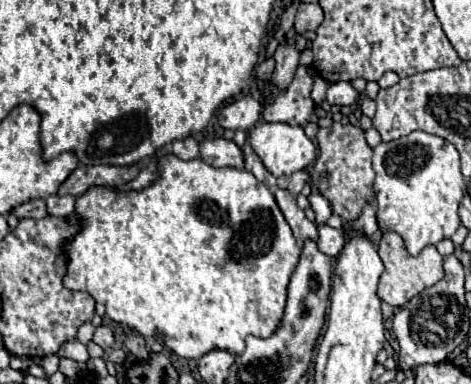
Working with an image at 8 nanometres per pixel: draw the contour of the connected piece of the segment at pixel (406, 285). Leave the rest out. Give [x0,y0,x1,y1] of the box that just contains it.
[378,231,444,307]

